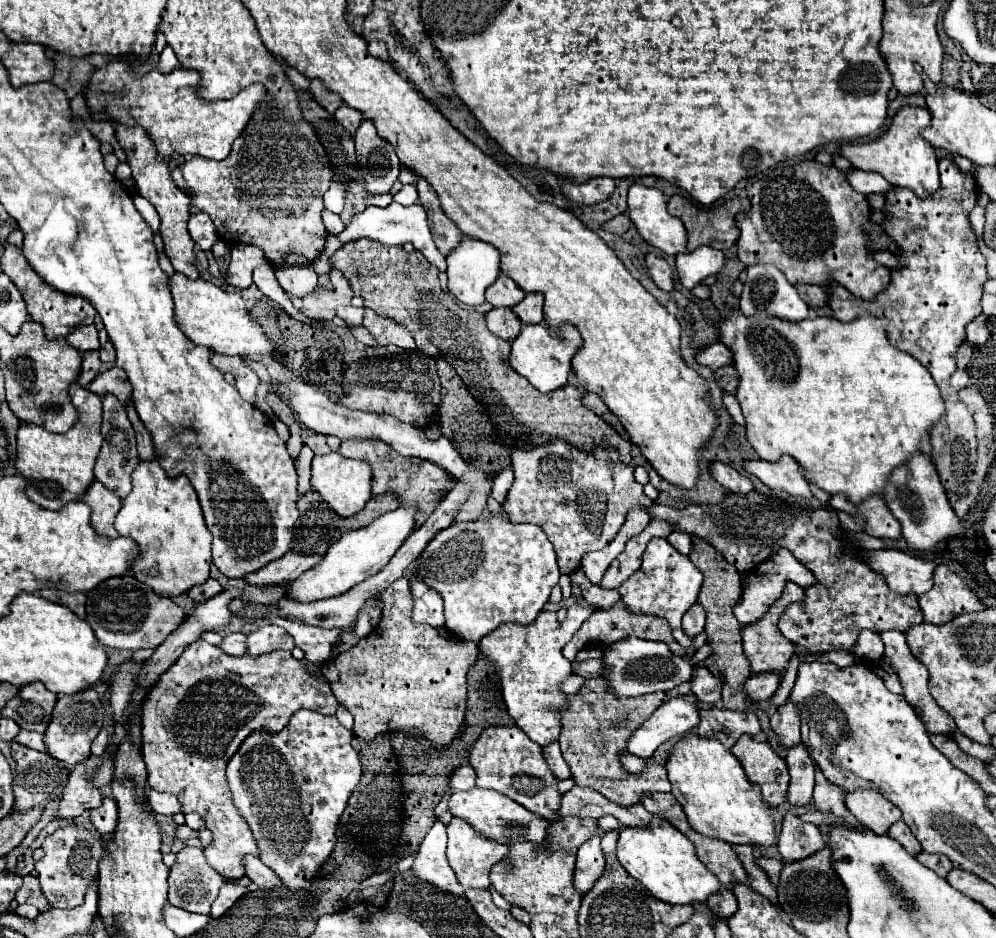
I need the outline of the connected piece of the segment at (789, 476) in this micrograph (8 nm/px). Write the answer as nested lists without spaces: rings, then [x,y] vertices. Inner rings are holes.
[[[788,455],[776,463],[768,463],[762,459],[744,461],[744,469],[748,473],[756,475],[770,489],[786,491],[788,495],[796,497],[804,505],[808,505],[814,499],[814,495],[810,491],[810,483],[802,473],[802,467]]]

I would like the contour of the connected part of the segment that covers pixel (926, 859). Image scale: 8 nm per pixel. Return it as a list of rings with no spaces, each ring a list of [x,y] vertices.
[[[920,851],[920,853],[916,855],[916,859],[918,859],[924,867],[932,869],[934,873],[938,873],[940,877],[946,877],[946,875],[948,875],[948,871],[952,869],[952,863],[948,861],[948,857],[946,857],[946,855],[932,855],[932,853]]]

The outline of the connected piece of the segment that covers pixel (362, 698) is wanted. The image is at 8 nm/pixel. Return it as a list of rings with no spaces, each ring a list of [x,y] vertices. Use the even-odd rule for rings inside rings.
[[[406,577],[394,581],[384,593],[384,615],[382,621],[372,629],[372,633],[358,641],[352,649],[340,653],[334,659],[336,669],[340,671],[340,679],[334,681],[332,693],[342,707],[346,707],[354,717],[354,735],[370,741],[380,733],[408,731],[418,733],[428,739],[434,747],[446,747],[452,743],[456,733],[464,725],[466,713],[466,673],[476,663],[478,645],[444,639],[438,629],[430,625],[412,623],[412,607],[414,597],[410,591],[410,581]]]

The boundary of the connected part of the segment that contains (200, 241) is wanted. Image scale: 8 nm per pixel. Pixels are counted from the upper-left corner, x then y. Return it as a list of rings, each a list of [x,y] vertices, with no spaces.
[[[206,213],[192,215],[188,221],[188,231],[190,231],[194,243],[204,251],[212,249],[212,245],[218,241],[214,223],[210,221],[210,217]]]

